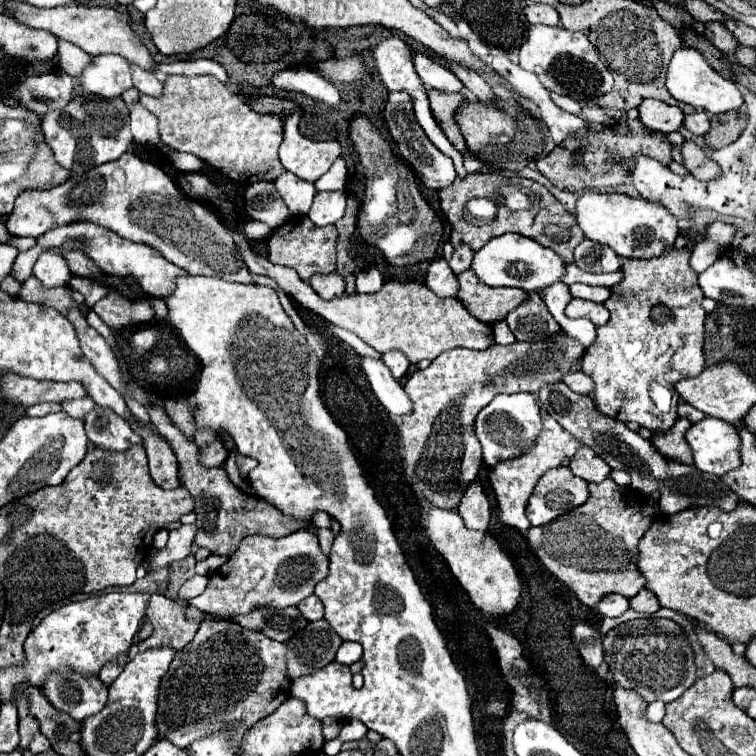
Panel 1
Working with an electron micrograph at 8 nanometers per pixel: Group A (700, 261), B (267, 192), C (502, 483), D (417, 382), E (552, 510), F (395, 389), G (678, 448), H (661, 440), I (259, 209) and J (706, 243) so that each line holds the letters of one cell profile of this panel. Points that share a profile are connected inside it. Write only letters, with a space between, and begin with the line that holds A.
A J
B I
C
D
E
F
G H

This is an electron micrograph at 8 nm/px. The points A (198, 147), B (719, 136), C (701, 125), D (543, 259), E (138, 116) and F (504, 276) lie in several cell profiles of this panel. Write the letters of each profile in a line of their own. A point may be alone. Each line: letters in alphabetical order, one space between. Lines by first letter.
A
B
C
D F
E

